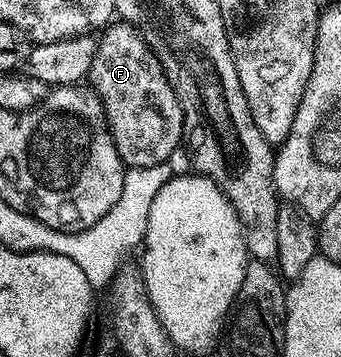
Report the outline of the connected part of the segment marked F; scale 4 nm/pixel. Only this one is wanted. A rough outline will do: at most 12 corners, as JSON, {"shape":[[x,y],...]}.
{"shape":[[110,23],[87,78],[126,167],[169,161],[185,112],[140,33]]}

